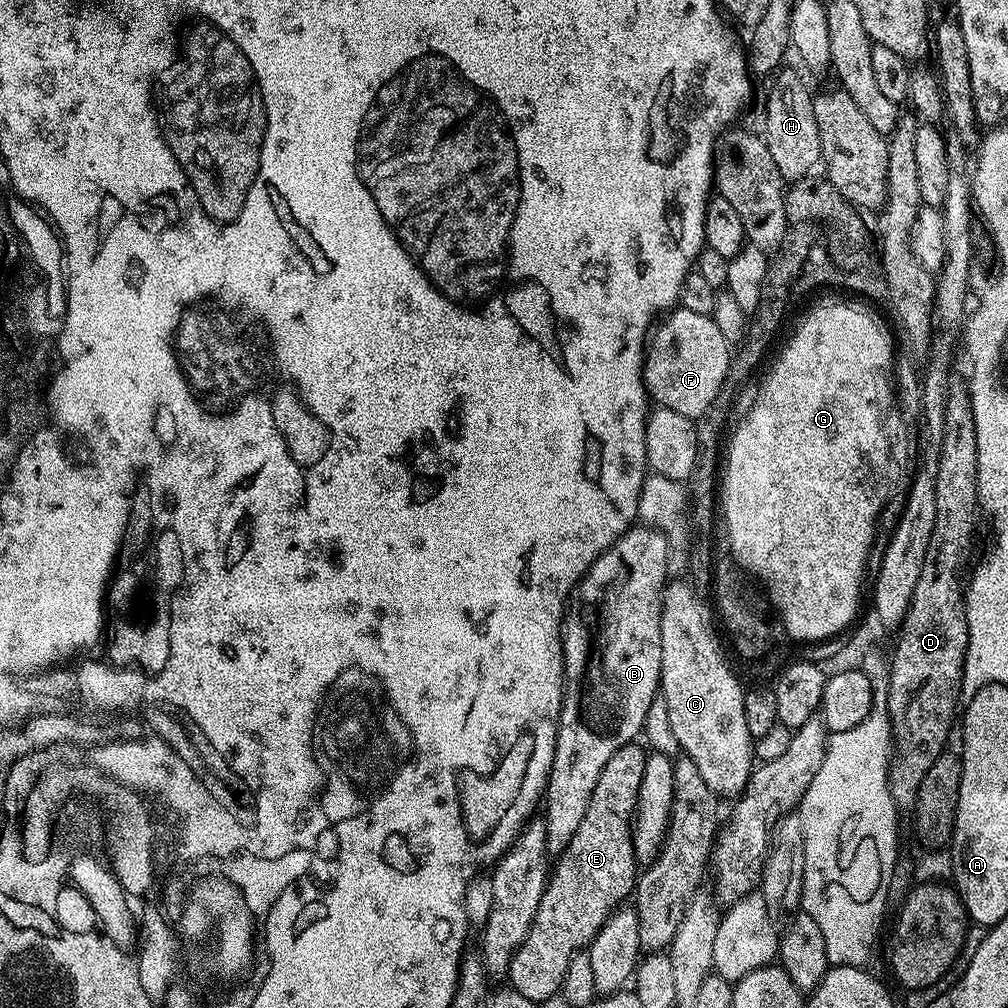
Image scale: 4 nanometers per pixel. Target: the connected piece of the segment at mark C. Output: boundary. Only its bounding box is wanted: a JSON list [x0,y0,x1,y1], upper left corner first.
[659,583,754,797]

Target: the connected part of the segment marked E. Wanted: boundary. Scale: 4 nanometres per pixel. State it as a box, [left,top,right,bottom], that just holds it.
[508,742,648,1002]

